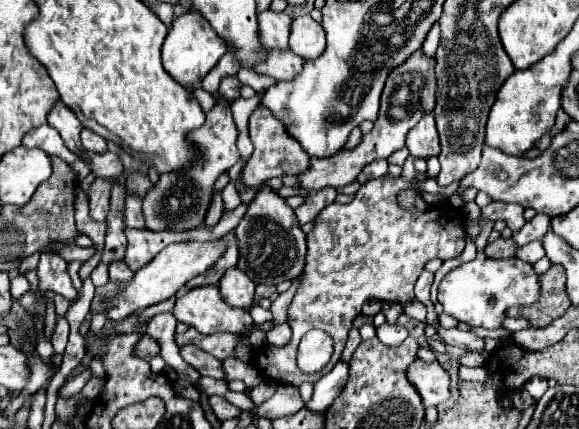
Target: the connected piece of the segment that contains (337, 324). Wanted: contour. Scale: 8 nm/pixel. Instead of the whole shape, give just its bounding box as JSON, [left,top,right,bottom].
[266,156,464,386]

